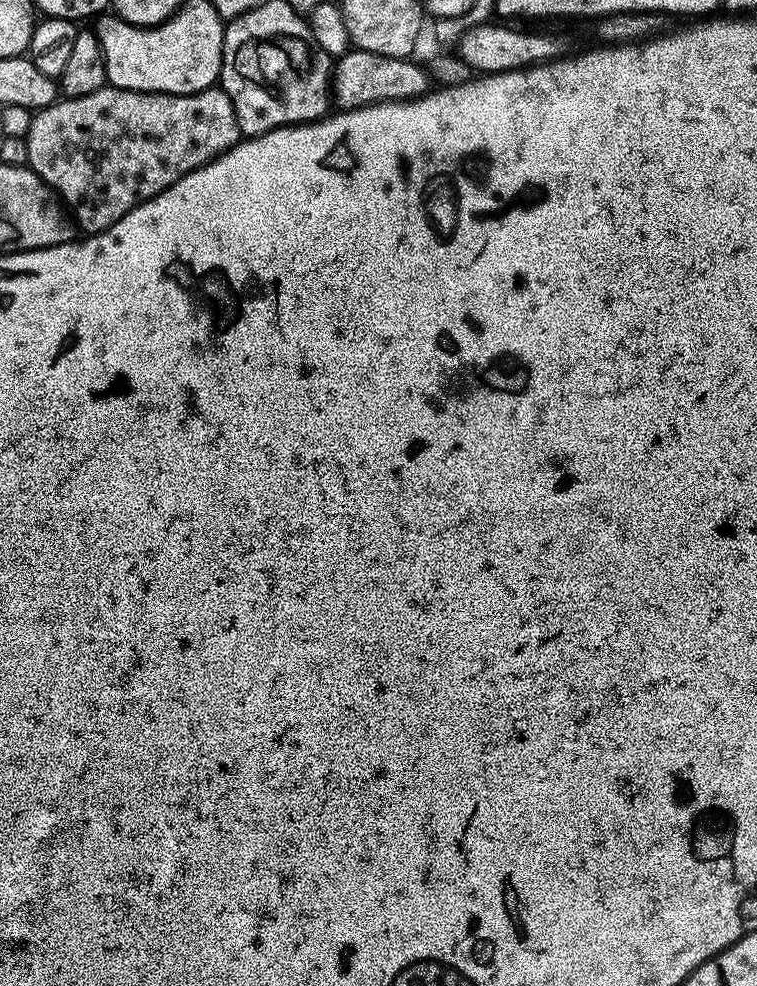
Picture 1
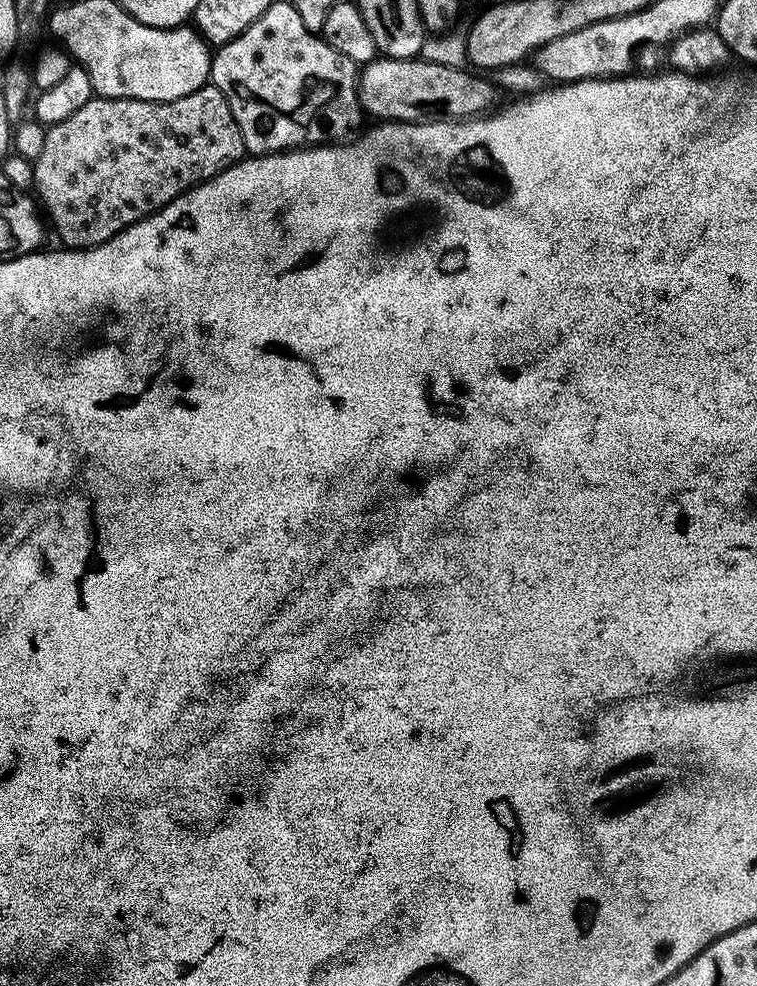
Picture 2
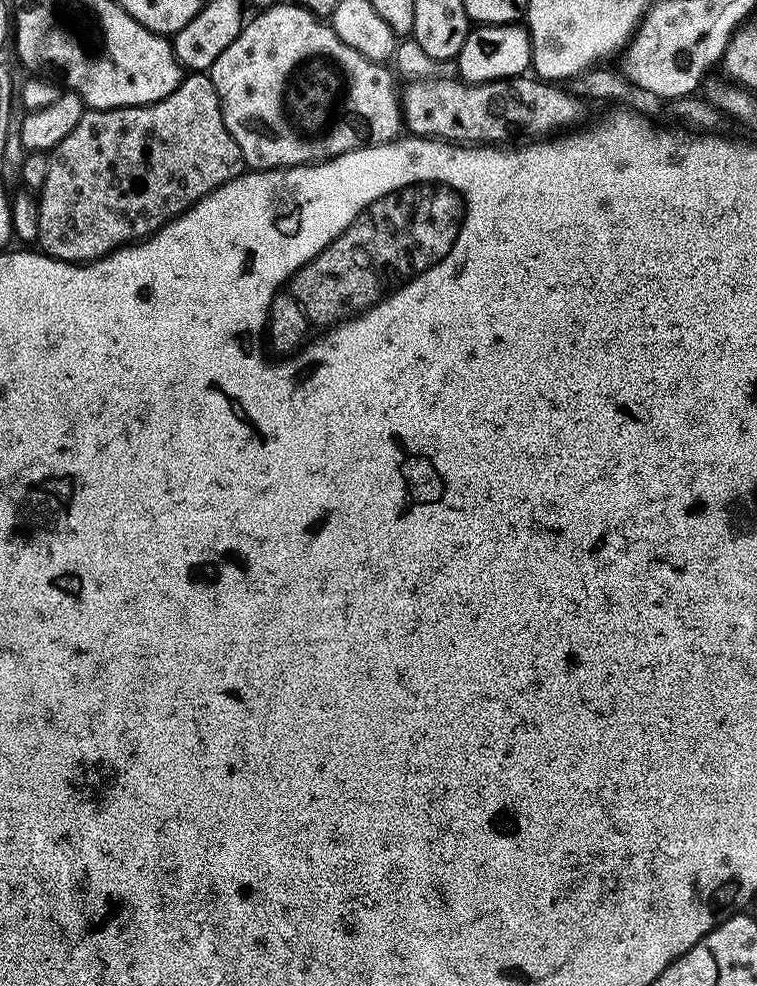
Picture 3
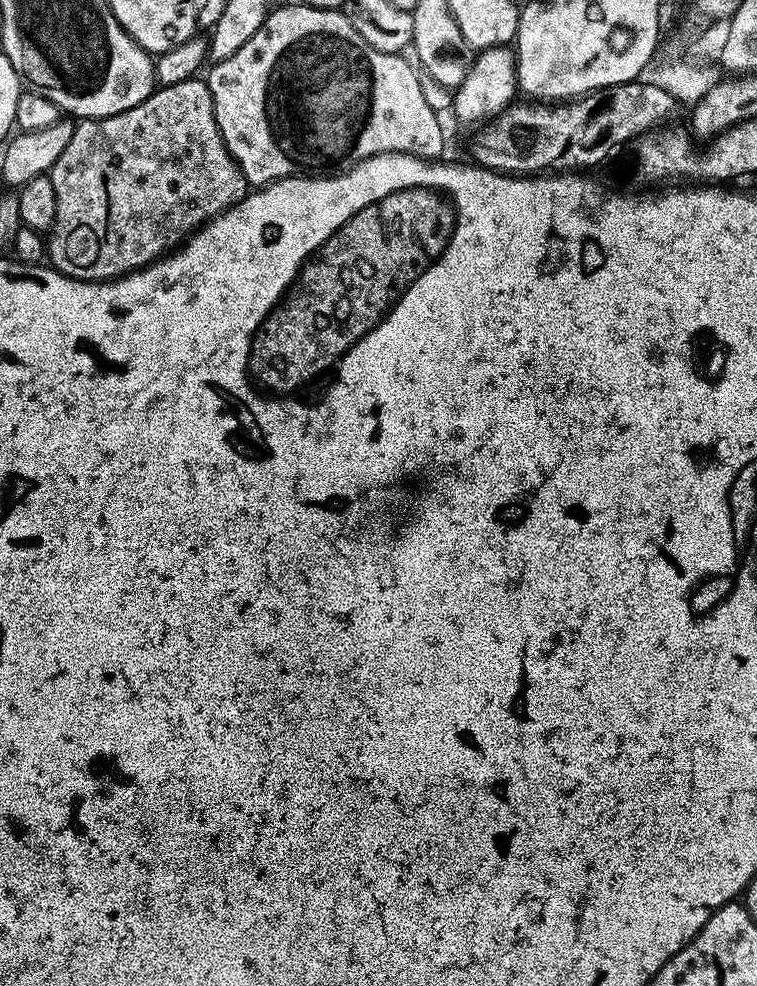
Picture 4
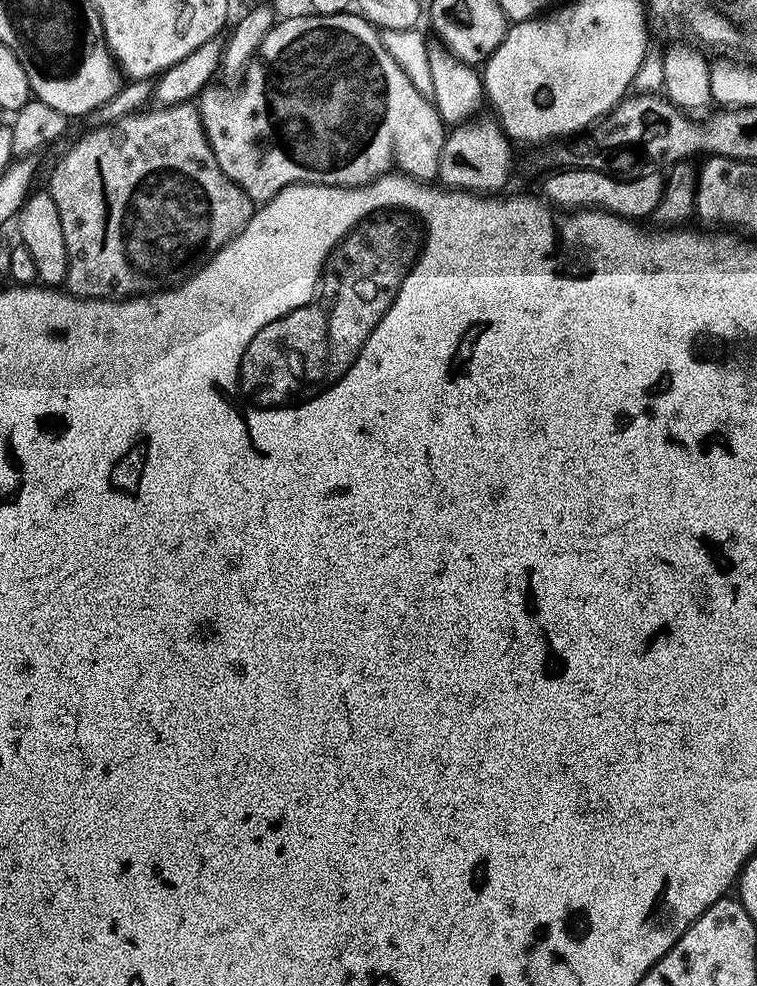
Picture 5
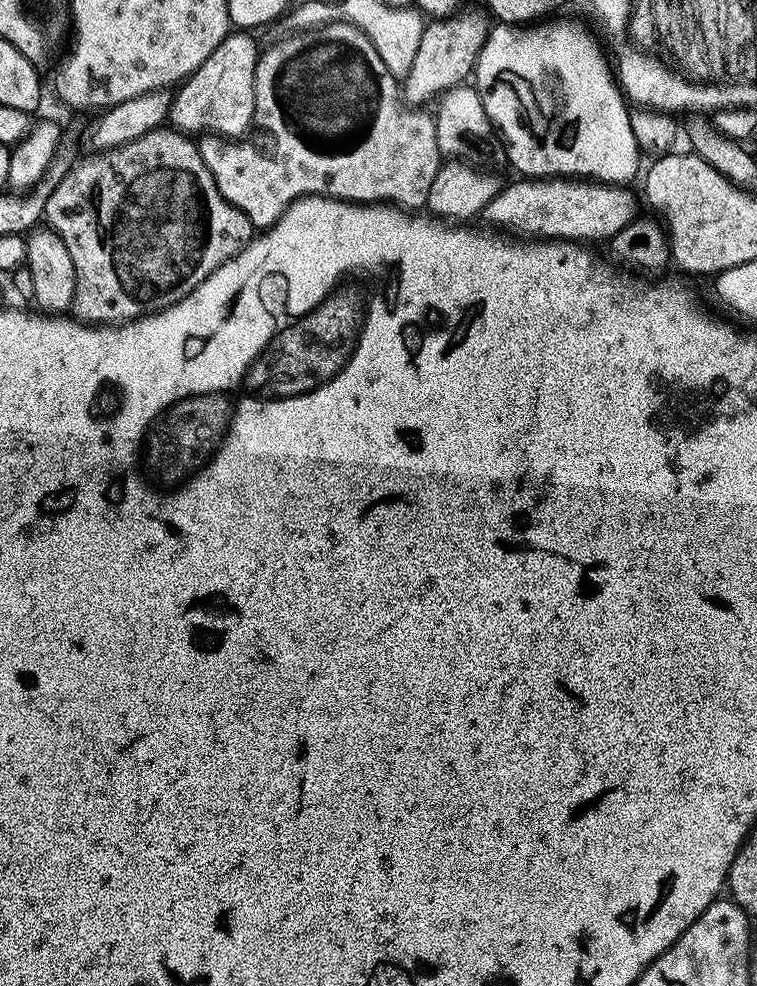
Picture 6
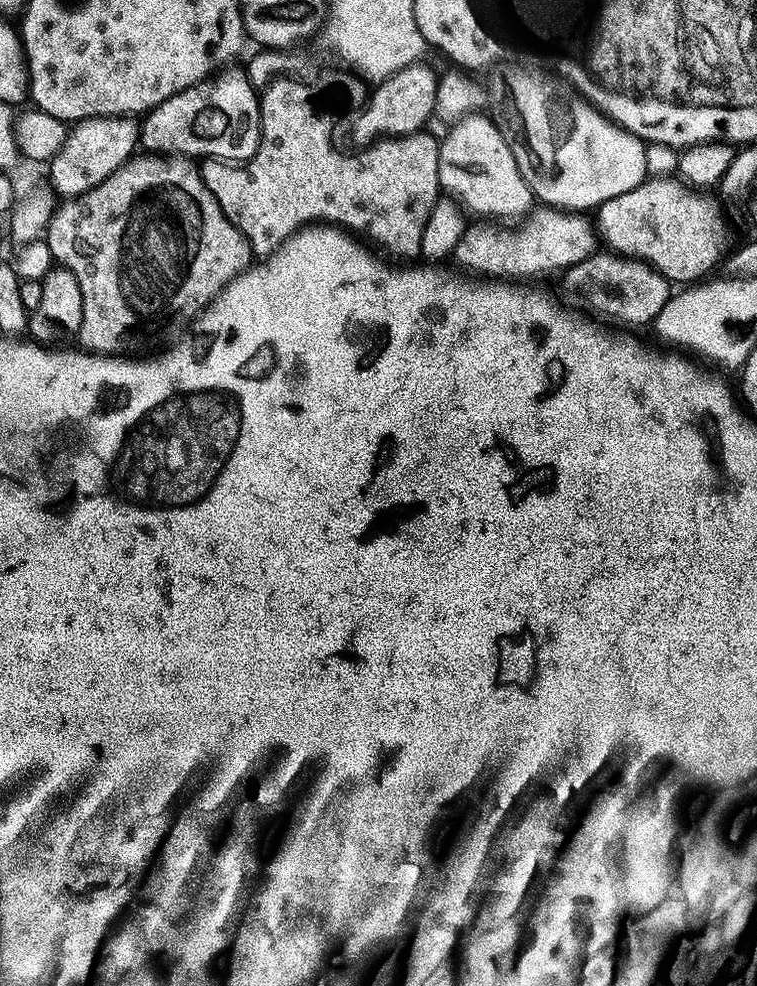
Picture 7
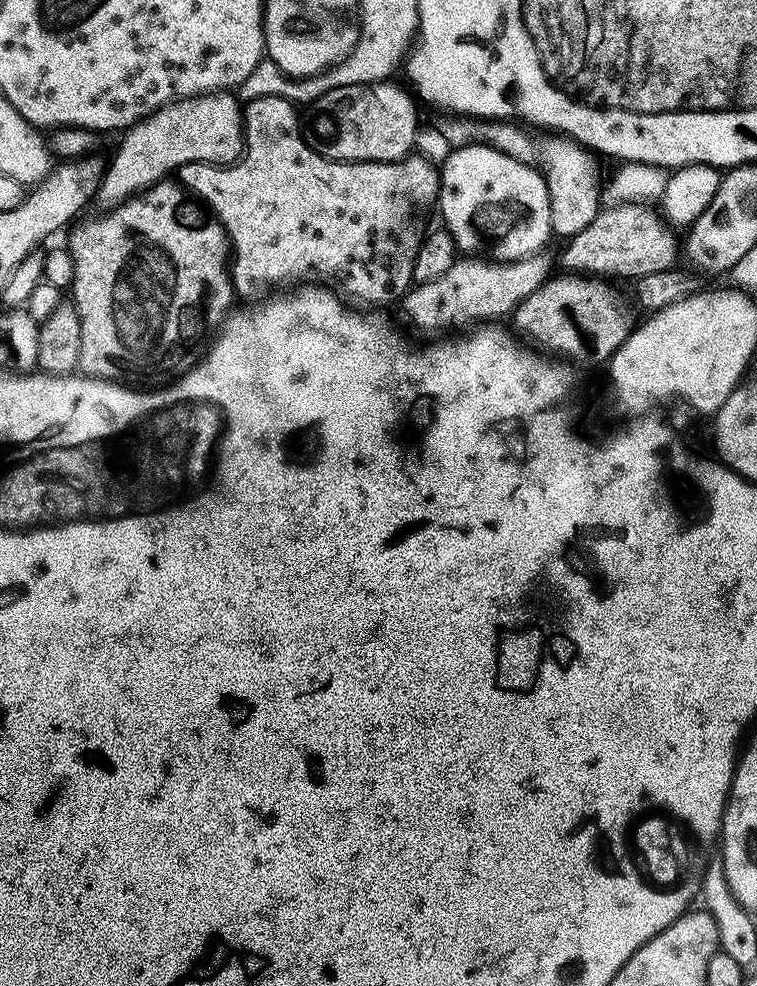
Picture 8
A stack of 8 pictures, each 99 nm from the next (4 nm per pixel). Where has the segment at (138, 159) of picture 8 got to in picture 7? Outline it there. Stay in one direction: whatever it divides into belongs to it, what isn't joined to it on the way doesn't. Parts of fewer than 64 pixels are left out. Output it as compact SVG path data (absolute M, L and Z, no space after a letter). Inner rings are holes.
M229 66L174 94L174 98L166 98L166 102L147 113L140 124L139 147L152 154L247 162L259 145L260 96L236 66Z

